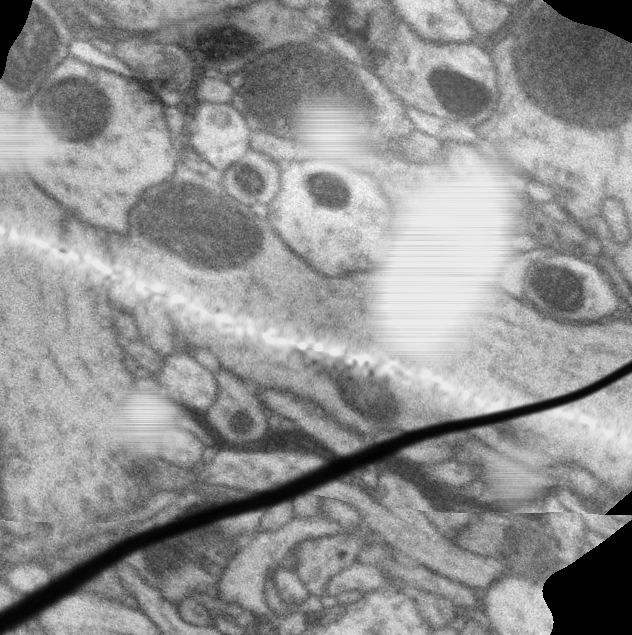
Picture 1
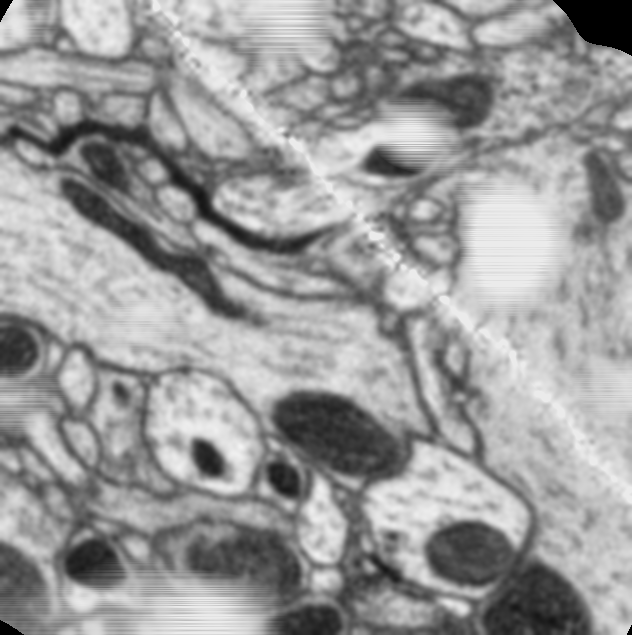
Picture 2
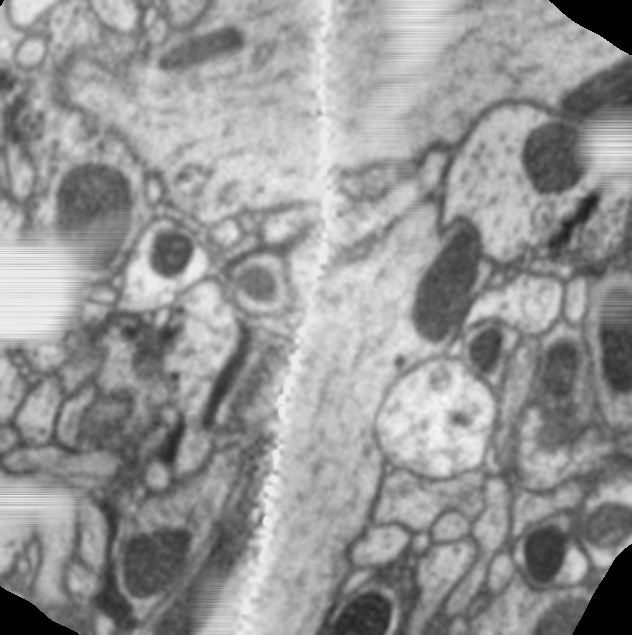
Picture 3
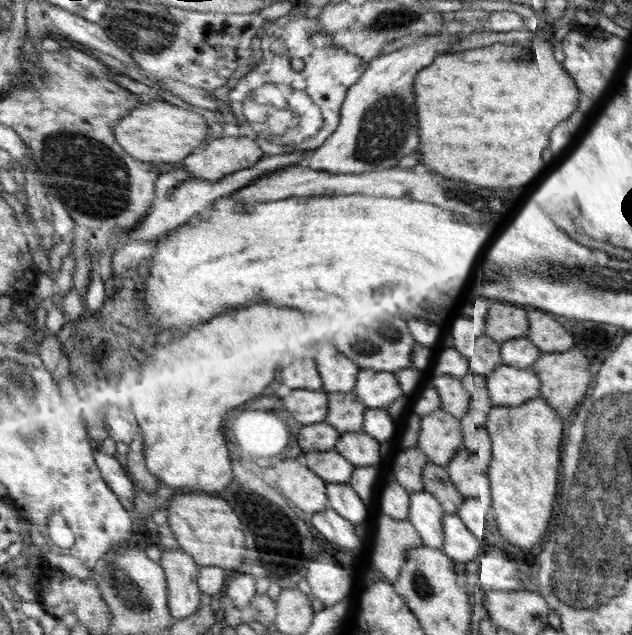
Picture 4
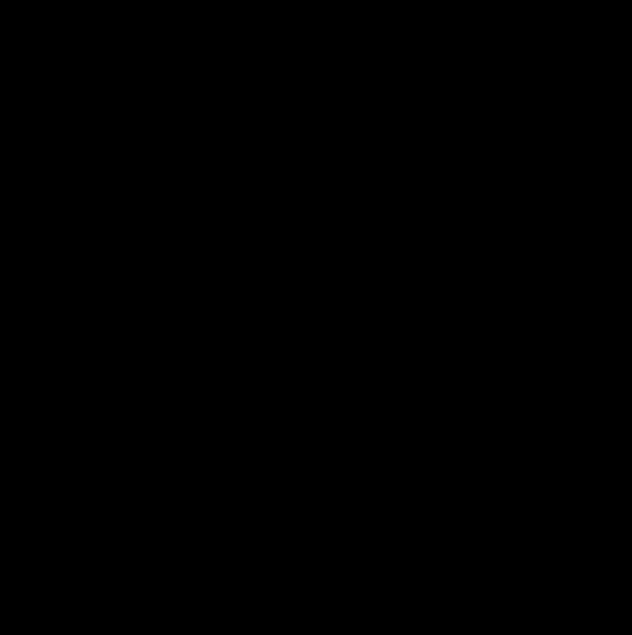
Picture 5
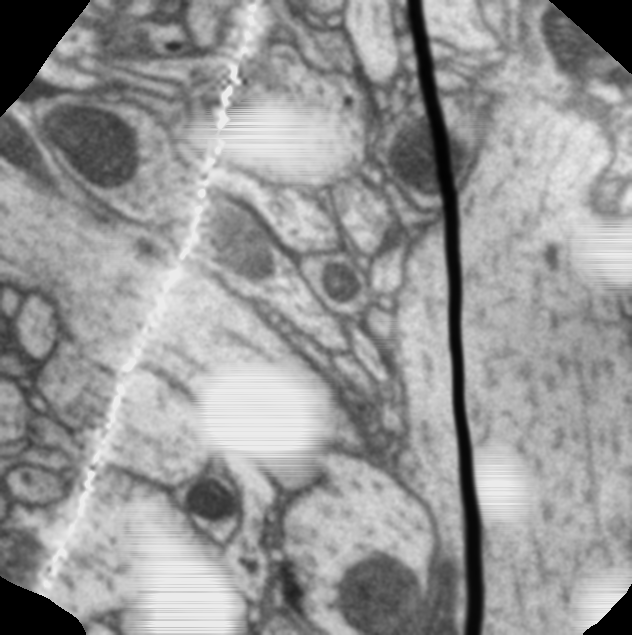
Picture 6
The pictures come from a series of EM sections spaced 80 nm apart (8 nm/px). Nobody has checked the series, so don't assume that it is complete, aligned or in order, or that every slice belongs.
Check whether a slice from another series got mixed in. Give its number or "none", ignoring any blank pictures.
4

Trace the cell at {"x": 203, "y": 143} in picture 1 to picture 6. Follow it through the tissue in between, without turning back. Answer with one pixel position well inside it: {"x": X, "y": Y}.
{"x": 244, "y": 559}

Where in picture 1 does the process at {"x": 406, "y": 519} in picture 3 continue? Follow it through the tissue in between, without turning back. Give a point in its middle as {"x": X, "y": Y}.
{"x": 309, "y": 92}

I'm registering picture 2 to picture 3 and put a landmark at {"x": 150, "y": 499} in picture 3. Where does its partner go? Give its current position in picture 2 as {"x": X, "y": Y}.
{"x": 149, "y": 165}

